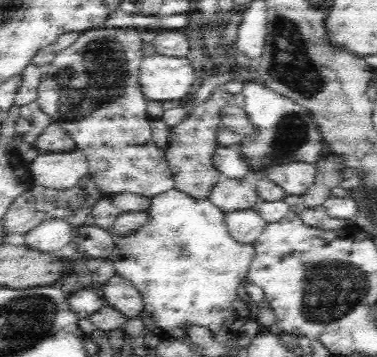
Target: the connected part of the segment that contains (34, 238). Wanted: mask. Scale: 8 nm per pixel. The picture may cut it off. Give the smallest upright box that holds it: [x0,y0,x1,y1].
[25,218,75,254]

